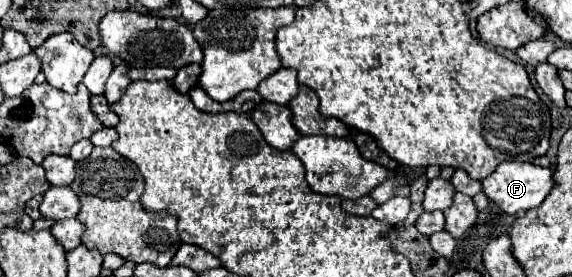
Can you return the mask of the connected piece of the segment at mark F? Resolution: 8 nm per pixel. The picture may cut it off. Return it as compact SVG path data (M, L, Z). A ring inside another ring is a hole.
M518 161L500 163L498 169L482 181L482 191L486 193L486 197L494 201L496 207L506 215L518 215L518 211L528 211L538 207L546 199L552 187L554 187L554 179L550 169L532 163L518 163Z

